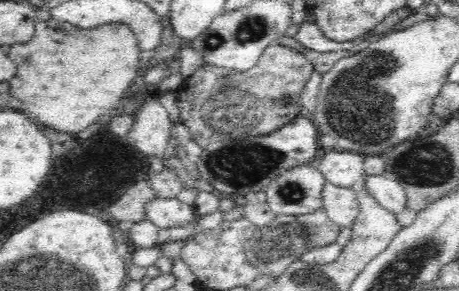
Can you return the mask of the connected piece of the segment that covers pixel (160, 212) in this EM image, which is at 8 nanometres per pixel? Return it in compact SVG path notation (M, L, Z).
M154 198L145 205L148 221L159 229L168 227L186 226L187 223L196 223L199 215L193 205L188 205L178 198Z

